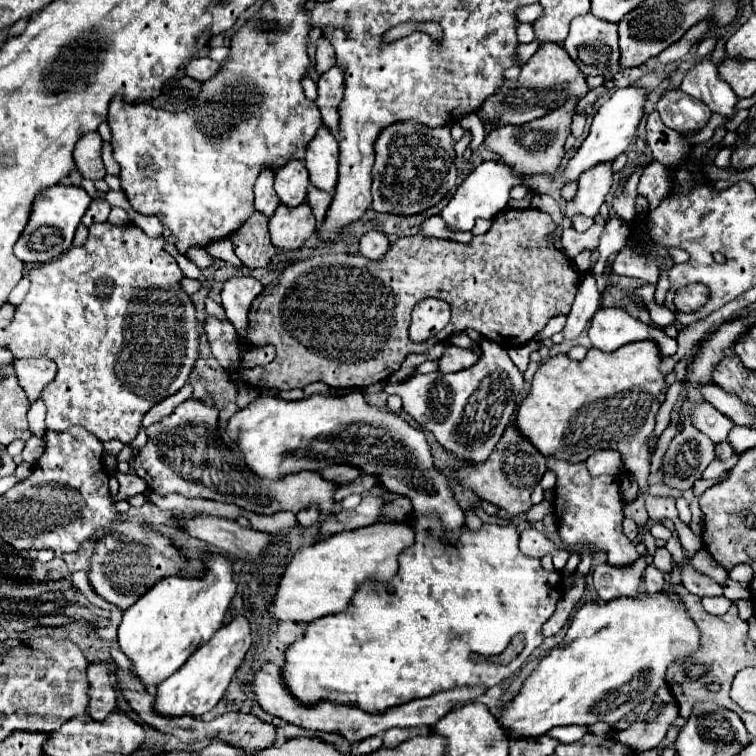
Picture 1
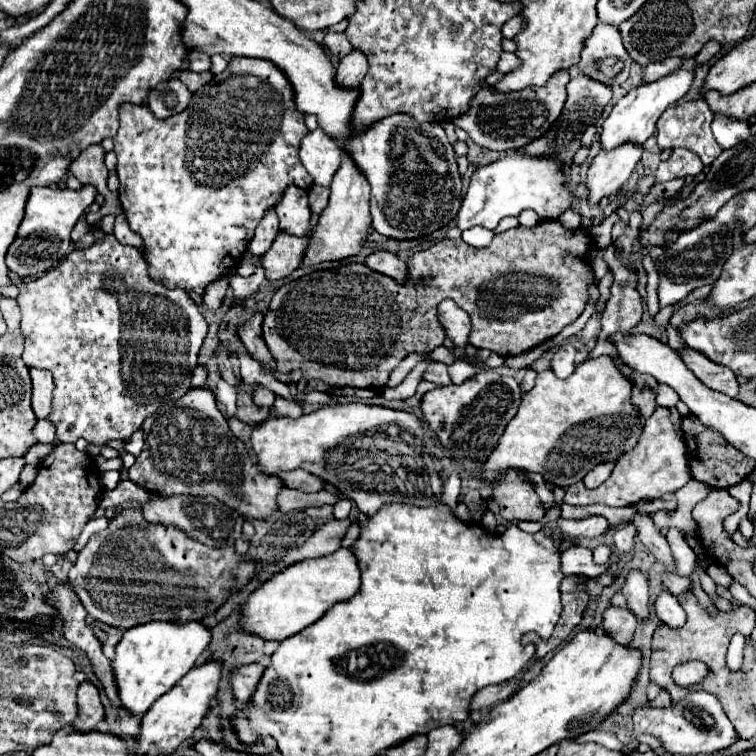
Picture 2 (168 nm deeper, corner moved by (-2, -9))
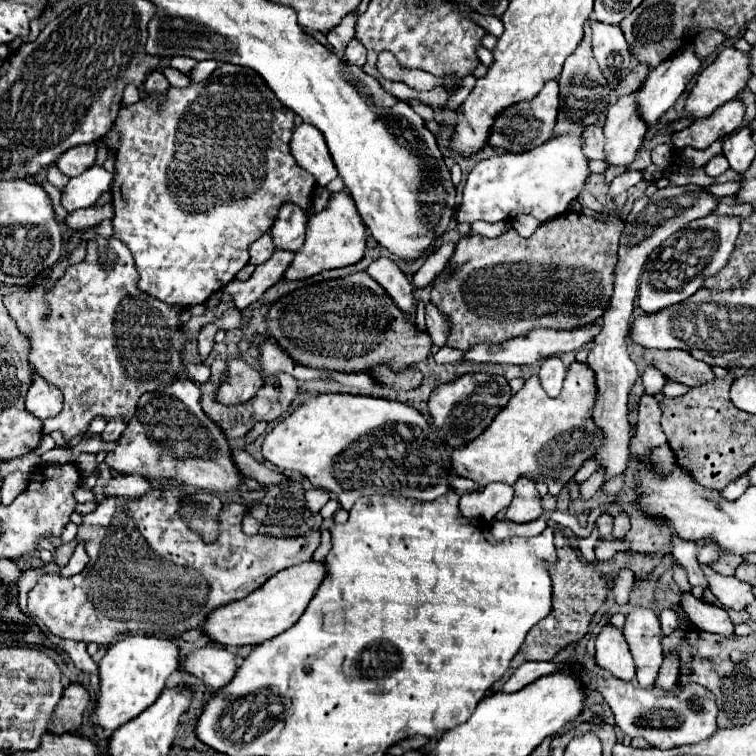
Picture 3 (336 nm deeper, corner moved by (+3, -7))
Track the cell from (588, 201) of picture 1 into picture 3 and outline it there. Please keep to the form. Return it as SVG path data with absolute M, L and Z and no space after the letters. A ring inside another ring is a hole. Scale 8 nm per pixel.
M622 96L614 106L608 108L604 124L606 164L628 168L636 158L646 130L648 126L632 108L632 96Z

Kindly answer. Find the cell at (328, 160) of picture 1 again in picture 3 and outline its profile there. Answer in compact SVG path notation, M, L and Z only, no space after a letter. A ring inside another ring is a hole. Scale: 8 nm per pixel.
M300 124L292 134L290 150L298 166L310 172L320 186L326 186L338 176L338 170L330 160L324 136L318 128L312 128L310 124Z

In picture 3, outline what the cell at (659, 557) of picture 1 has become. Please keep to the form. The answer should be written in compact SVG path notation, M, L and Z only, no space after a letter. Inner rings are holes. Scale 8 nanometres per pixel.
M680 592L680 606L688 614L688 620L696 628L706 630L706 632L724 634L724 636L734 634L734 626L732 626L728 612L724 608L706 604L706 602L698 600L692 592Z

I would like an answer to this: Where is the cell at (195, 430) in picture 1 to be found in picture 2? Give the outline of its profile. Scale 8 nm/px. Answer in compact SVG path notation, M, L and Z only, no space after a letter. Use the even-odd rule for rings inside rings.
M191 388L179 400L151 414L141 424L141 430L145 448L127 474L129 480L143 486L147 492L161 496L215 496L243 516L259 520L277 512L277 494L283 488L281 480L261 472L261 468L249 460L247 446L229 430L227 418L217 408L211 390Z

